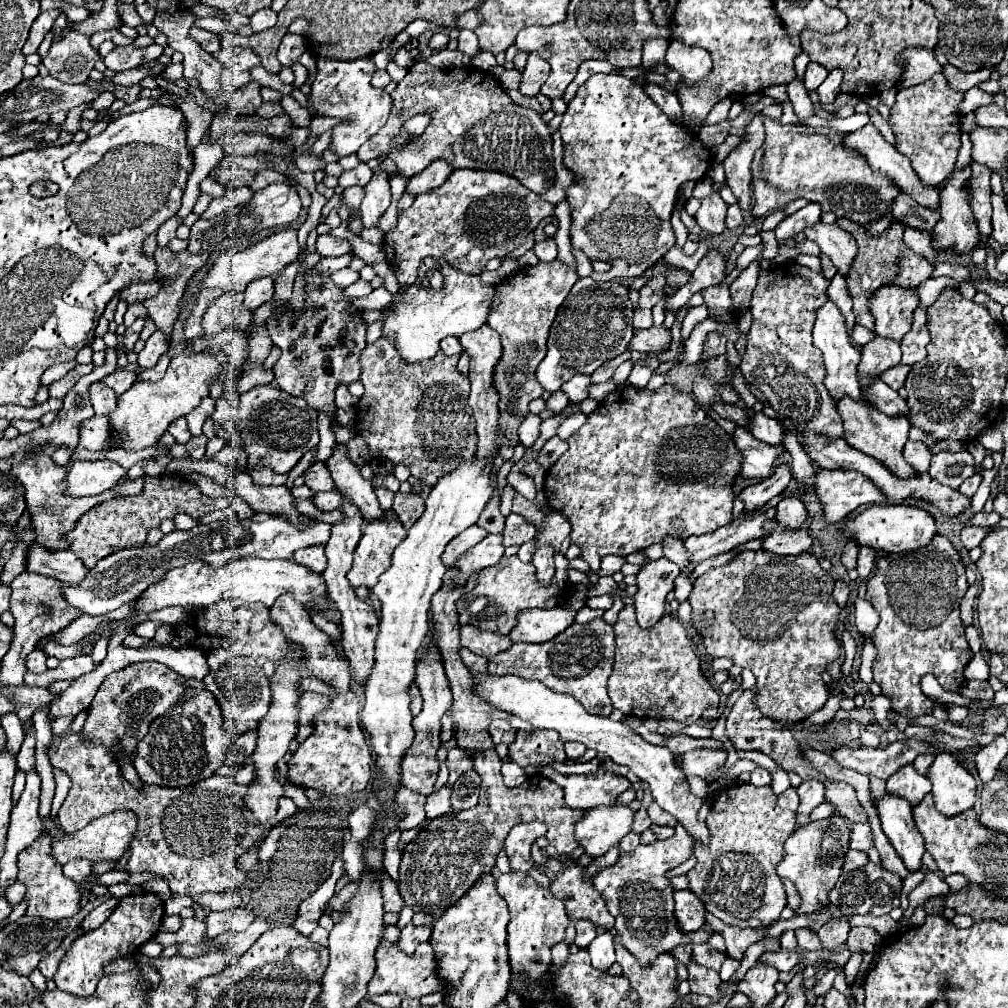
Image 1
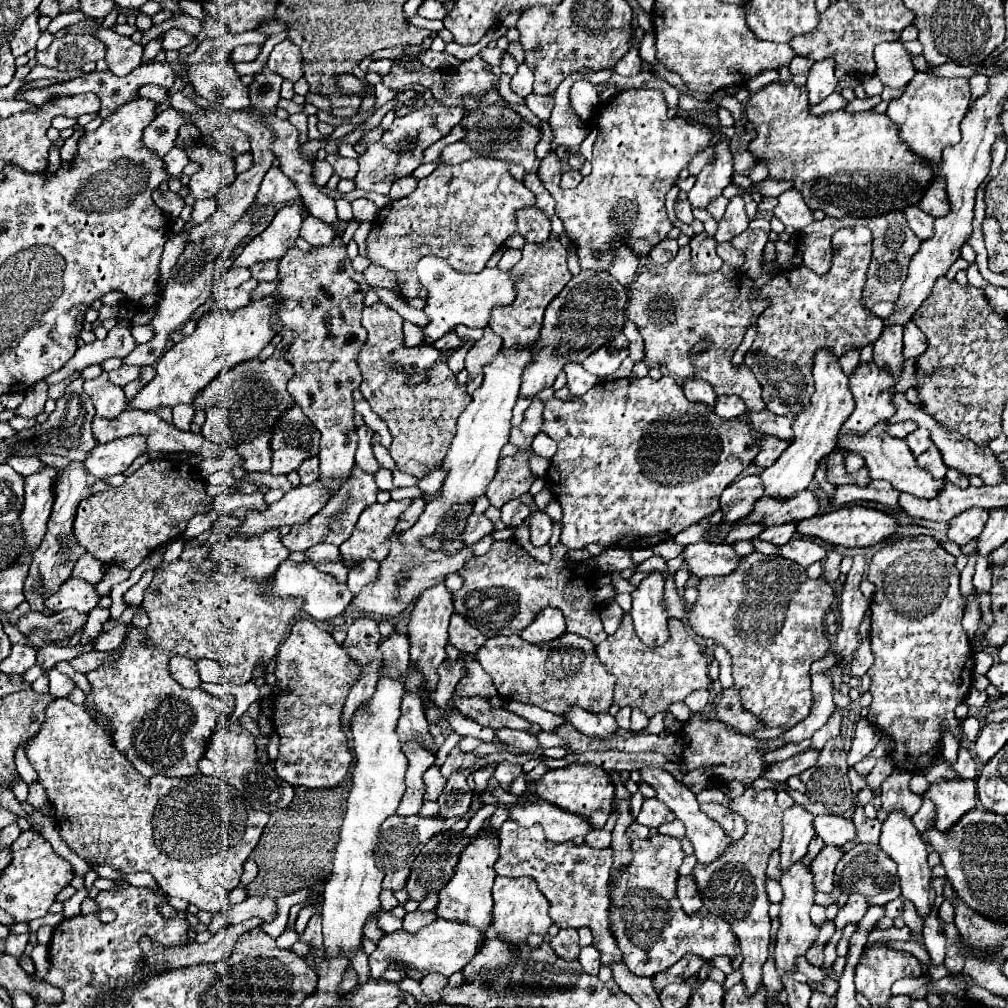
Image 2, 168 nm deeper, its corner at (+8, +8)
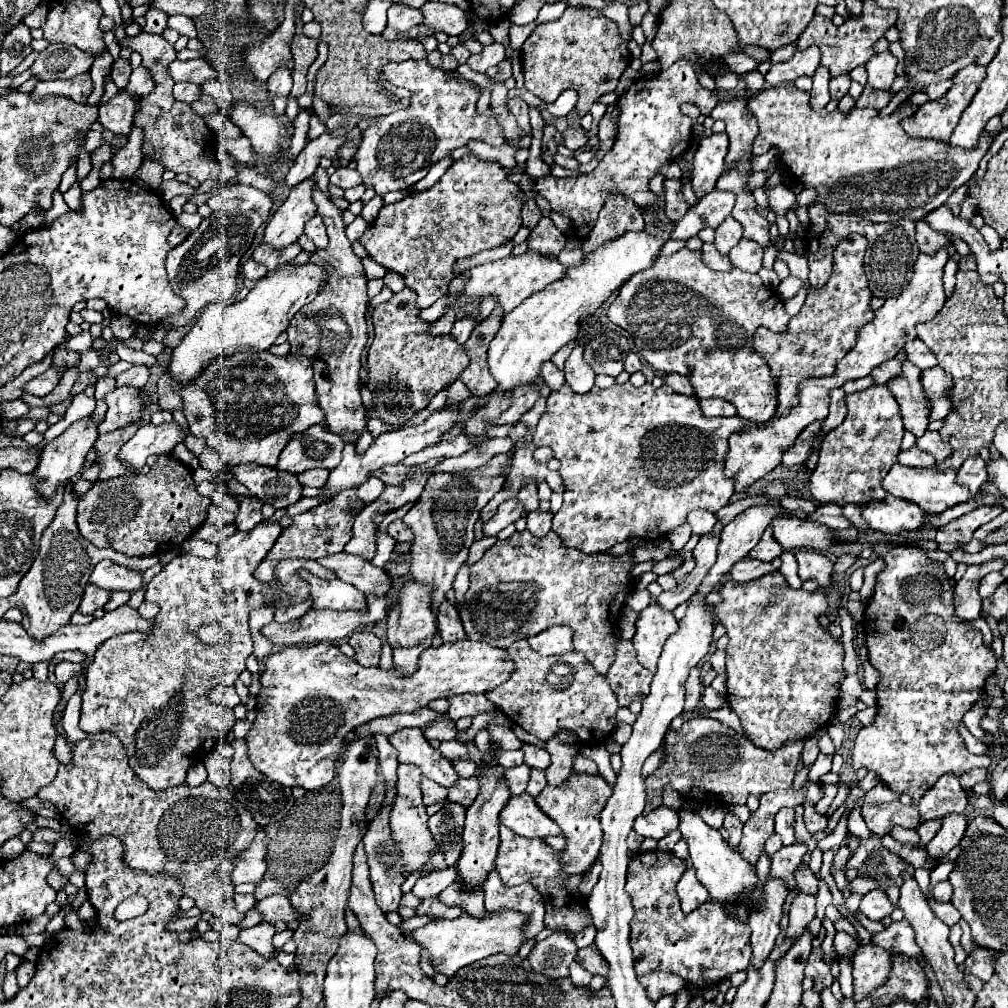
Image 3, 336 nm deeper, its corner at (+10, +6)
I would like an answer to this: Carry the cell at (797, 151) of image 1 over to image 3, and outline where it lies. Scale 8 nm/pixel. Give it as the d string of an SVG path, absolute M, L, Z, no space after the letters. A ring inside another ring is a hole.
M782 84L774 88L764 88L748 100L746 108L758 120L760 126L754 154L766 154L772 148L776 148L776 160L792 168L796 166L796 180L804 188L814 188L818 192L816 202L824 204L834 214L852 212L872 222L896 222L900 218L922 220L928 212L946 204L952 190L956 190L972 178L972 174L978 168L978 162L984 158L986 150L992 144L992 138L988 138L986 132L982 132L980 144L974 150L956 148L952 144L936 140L910 138L900 128L900 120L904 116L910 116L916 108L900 108L898 112L882 118L878 110L872 108L852 108L850 112L828 112L826 108L812 110L808 98L810 94L798 90L794 84Z

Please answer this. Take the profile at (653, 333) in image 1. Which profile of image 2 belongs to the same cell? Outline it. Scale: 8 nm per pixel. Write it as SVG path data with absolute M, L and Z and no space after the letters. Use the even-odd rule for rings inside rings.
M682 246L668 266L646 262L636 280L630 282L628 298L626 316L644 338L648 360L668 366L670 374L680 378L706 380L716 394L740 396L748 412L762 412L766 408L762 402L762 388L752 371L744 364L738 368L732 364L732 354L738 350L744 332L754 324L754 314L762 314L762 310L770 306L770 300L760 298L760 288L750 276L726 262L718 272L694 272L690 246ZM750 292L756 292L754 300L750 298ZM702 340L708 340L708 346L692 360L692 350Z

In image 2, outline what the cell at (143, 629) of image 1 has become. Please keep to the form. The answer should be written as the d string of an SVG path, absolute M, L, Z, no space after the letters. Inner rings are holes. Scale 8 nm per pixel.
M116 624L112 630L98 634L98 638L92 642L94 650L96 652L110 652L110 650L118 648L122 644L122 640L124 640L126 628L128 628L126 624Z

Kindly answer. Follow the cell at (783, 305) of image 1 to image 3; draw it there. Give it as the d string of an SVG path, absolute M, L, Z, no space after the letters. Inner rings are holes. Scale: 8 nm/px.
M850 234L834 250L832 276L822 288L810 288L802 310L792 316L784 332L772 332L768 328L758 328L754 334L754 352L764 358L770 366L772 378L776 380L776 416L788 414L798 406L798 388L811 376L830 376L838 364L856 344L858 330L868 324L874 316L870 308L872 292L864 274L864 254L868 242L862 234Z

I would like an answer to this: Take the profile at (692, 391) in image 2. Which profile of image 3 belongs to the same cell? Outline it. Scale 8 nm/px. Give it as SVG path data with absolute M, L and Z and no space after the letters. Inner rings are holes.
M668 374L668 376L664 378L664 382L668 382L668 386L672 386L674 392L680 392L680 394L684 394L684 396L694 396L692 384L690 384L684 376L680 376L680 374Z

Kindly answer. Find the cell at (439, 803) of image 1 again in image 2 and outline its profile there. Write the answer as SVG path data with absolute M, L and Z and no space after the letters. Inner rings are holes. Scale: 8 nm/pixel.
M436 766L428 768L426 774L424 774L424 786L426 786L426 792L424 792L424 800L438 800L438 796L442 794L444 786L446 786L446 778L442 778L440 770Z

